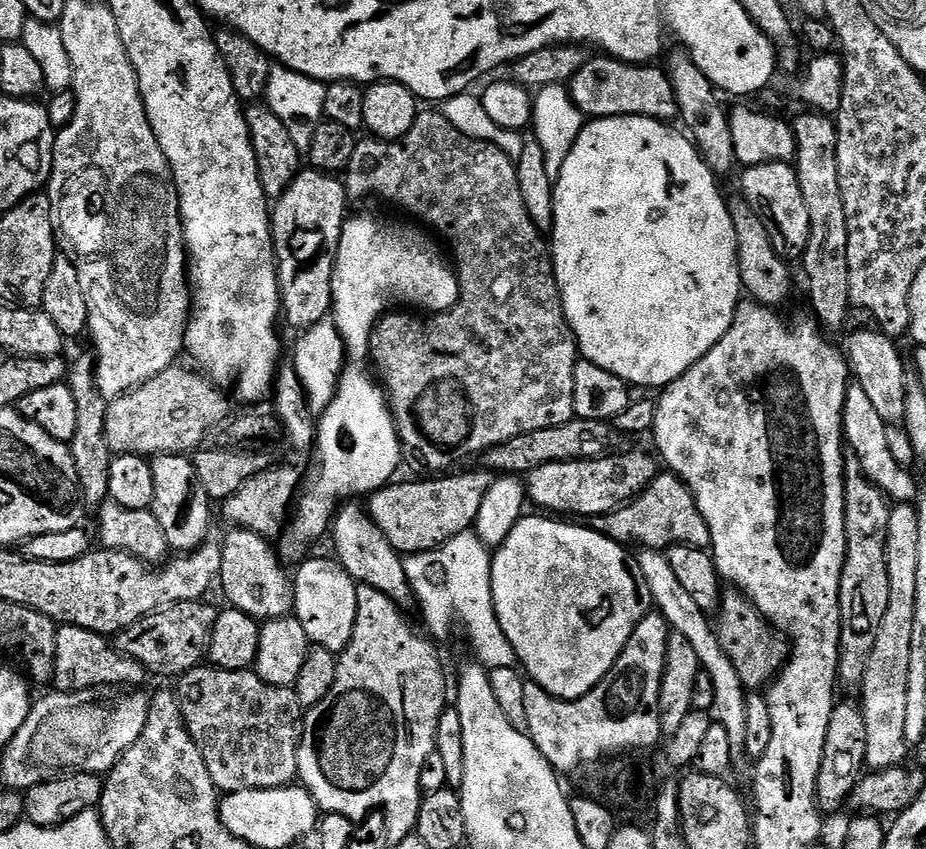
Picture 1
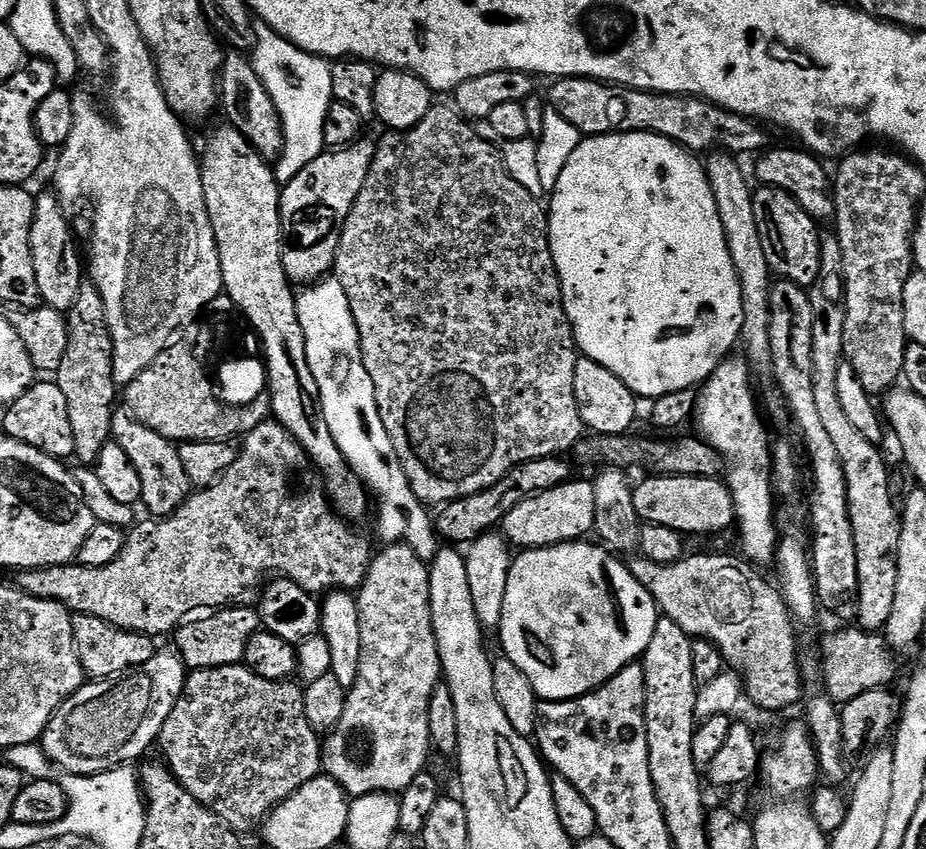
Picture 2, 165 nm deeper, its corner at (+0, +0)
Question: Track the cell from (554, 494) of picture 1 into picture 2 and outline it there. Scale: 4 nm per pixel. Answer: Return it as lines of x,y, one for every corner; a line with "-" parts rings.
573,478
562,486
556,486
554,490
538,492
536,495
523,500
518,506
514,506
505,512
502,521
502,535
509,545
516,550
530,548
549,548
552,544
570,544
585,539
587,532
591,533
596,527
596,502
594,500
595,483
579,478

